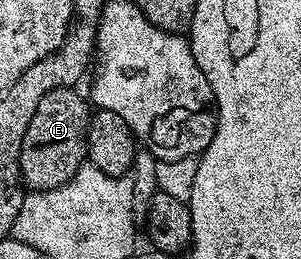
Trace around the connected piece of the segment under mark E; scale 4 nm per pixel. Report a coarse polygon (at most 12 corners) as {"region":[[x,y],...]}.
{"region":[[74,88],[36,104],[20,148],[31,191],[87,161],[92,110]]}

